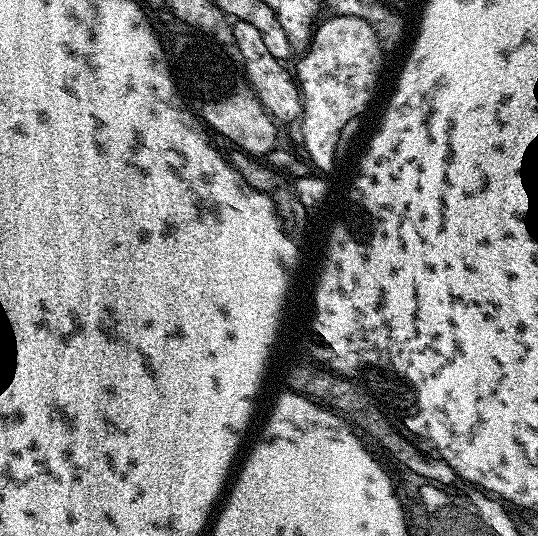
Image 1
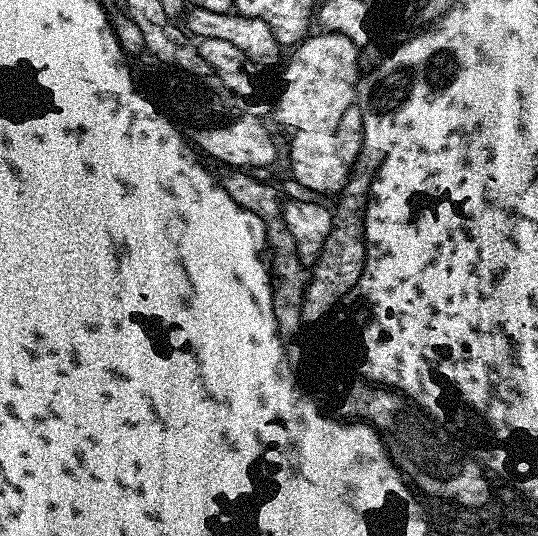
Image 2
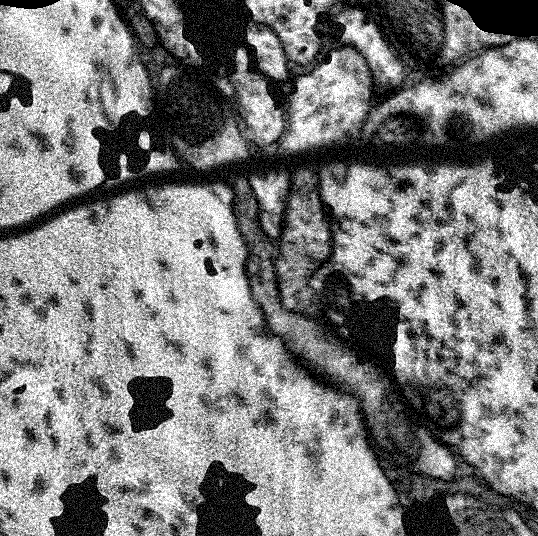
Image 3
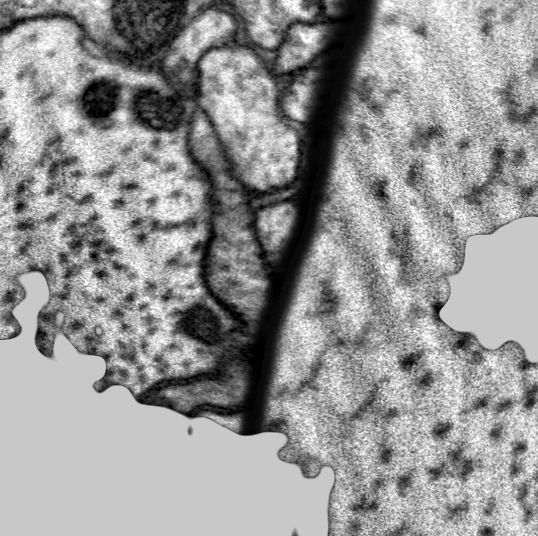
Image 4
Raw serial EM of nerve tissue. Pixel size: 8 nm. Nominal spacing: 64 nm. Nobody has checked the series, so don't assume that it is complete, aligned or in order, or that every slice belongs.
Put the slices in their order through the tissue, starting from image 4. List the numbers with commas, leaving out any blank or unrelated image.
4, 2, 3, 1

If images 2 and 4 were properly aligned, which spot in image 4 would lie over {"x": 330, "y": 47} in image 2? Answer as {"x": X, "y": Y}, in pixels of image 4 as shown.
{"x": 225, "y": 56}

